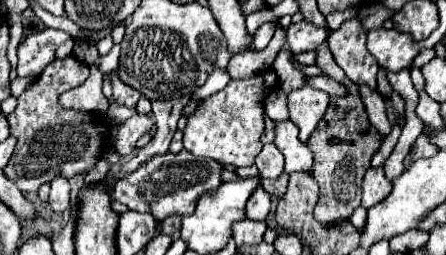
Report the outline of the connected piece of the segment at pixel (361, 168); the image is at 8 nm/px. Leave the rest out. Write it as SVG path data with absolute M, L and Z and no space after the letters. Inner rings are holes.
M328 43L324 47L318 47L316 55L318 55L316 65L320 69L324 69L324 73L328 77L332 77L338 83L344 83L344 87L348 87L348 95L344 99L330 99L324 119L318 123L316 131L308 139L308 147L314 153L312 177L320 185L320 201L316 205L314 217L320 225L332 227L338 221L350 219L354 209L360 205L360 183L362 183L366 169L370 167L372 155L382 145L382 135L370 125L368 115L364 111L364 103L358 95L358 87L352 81L348 81L344 71L340 71L340 67L336 67L336 63L328 51Z

